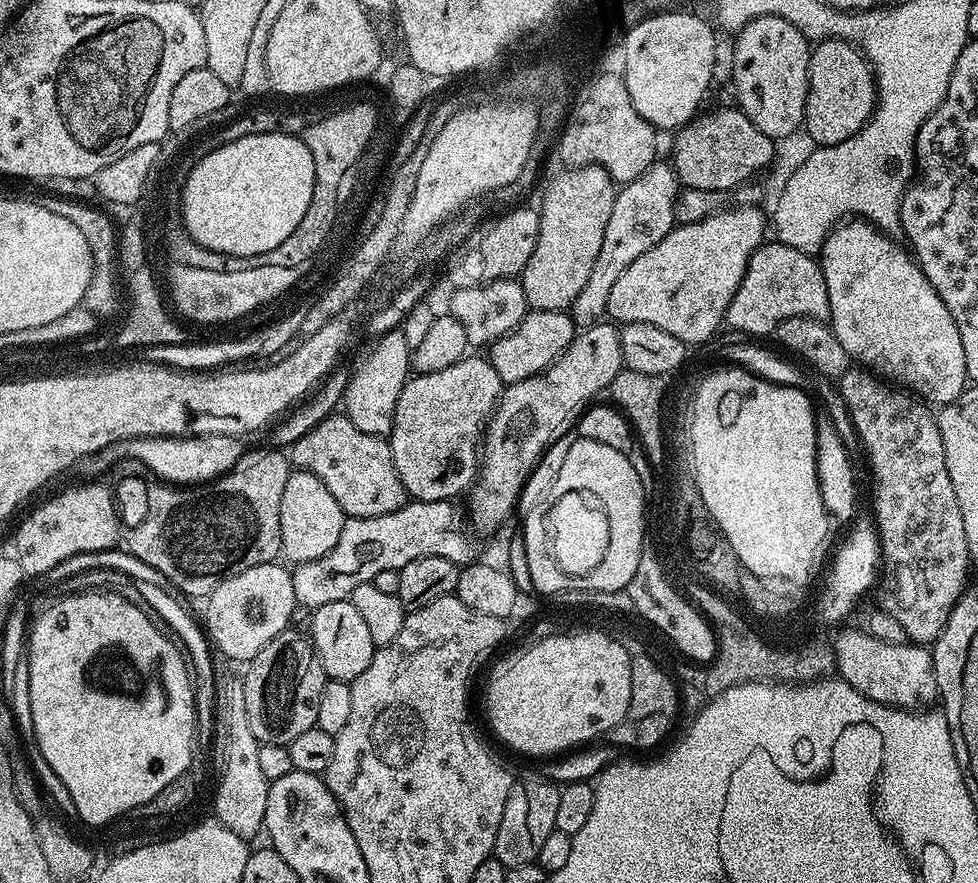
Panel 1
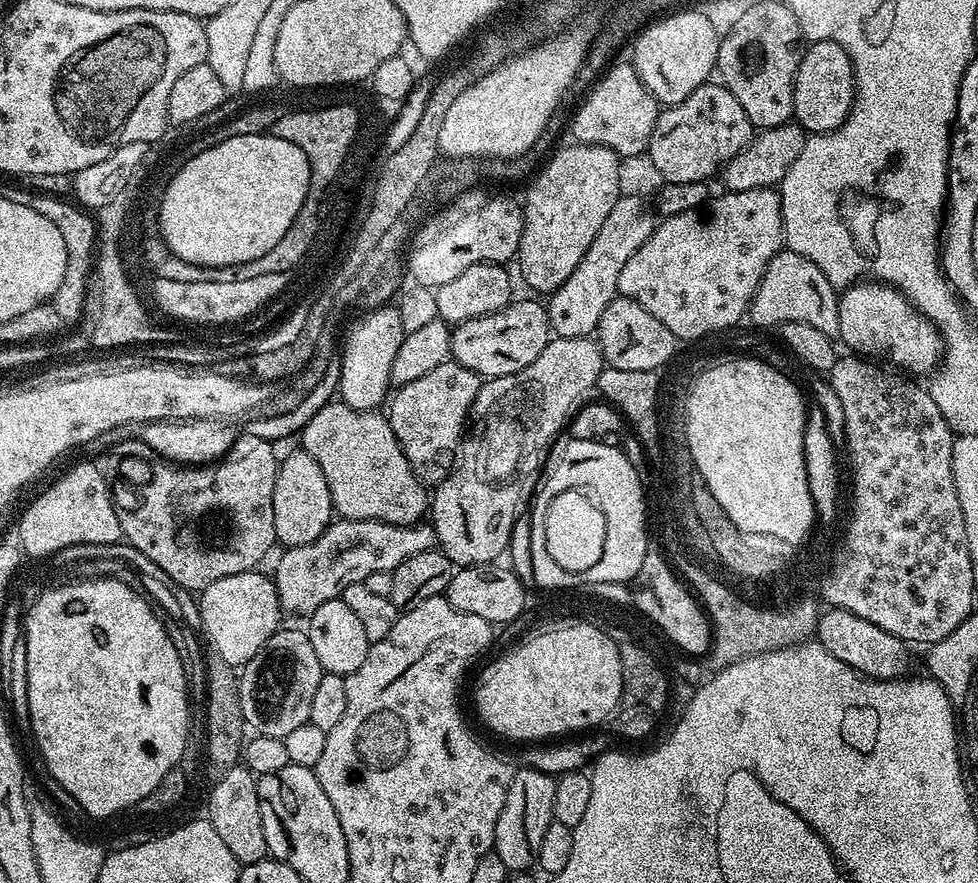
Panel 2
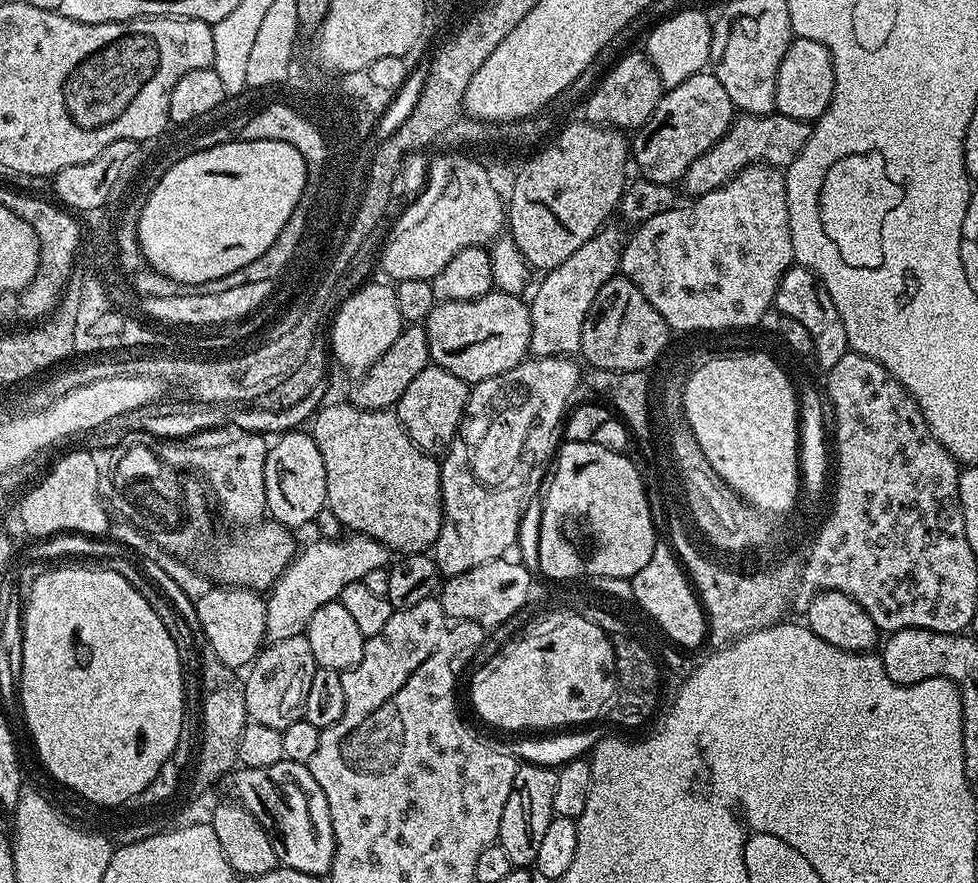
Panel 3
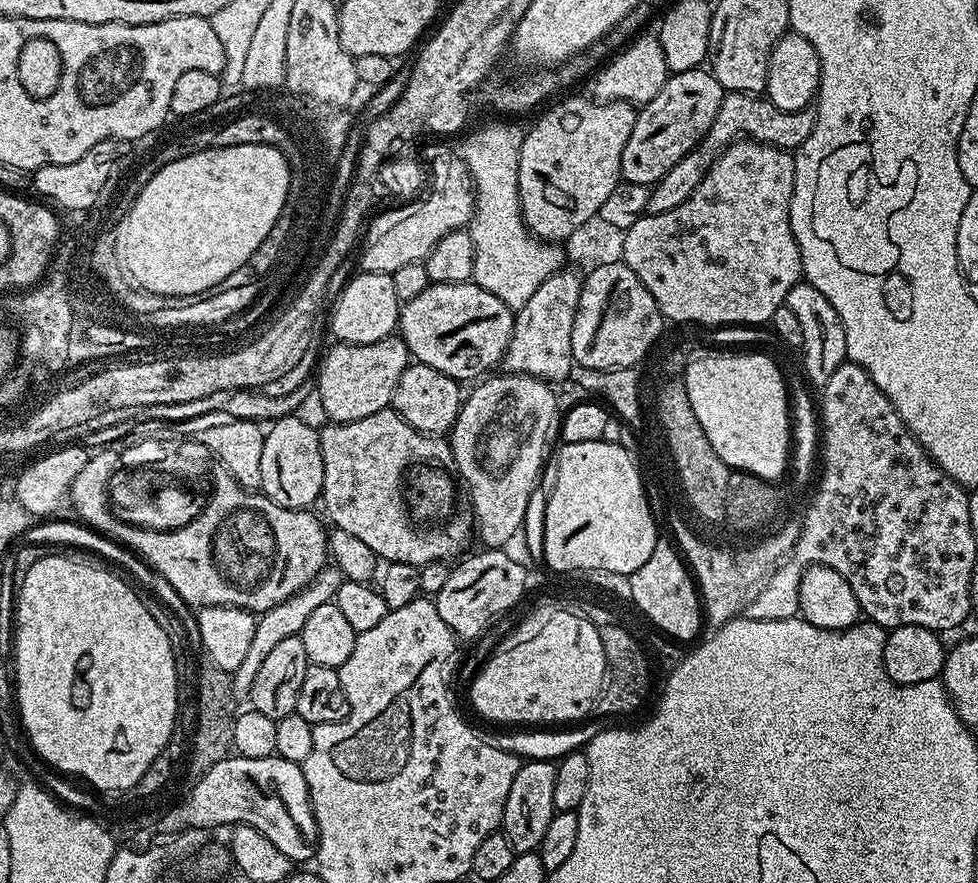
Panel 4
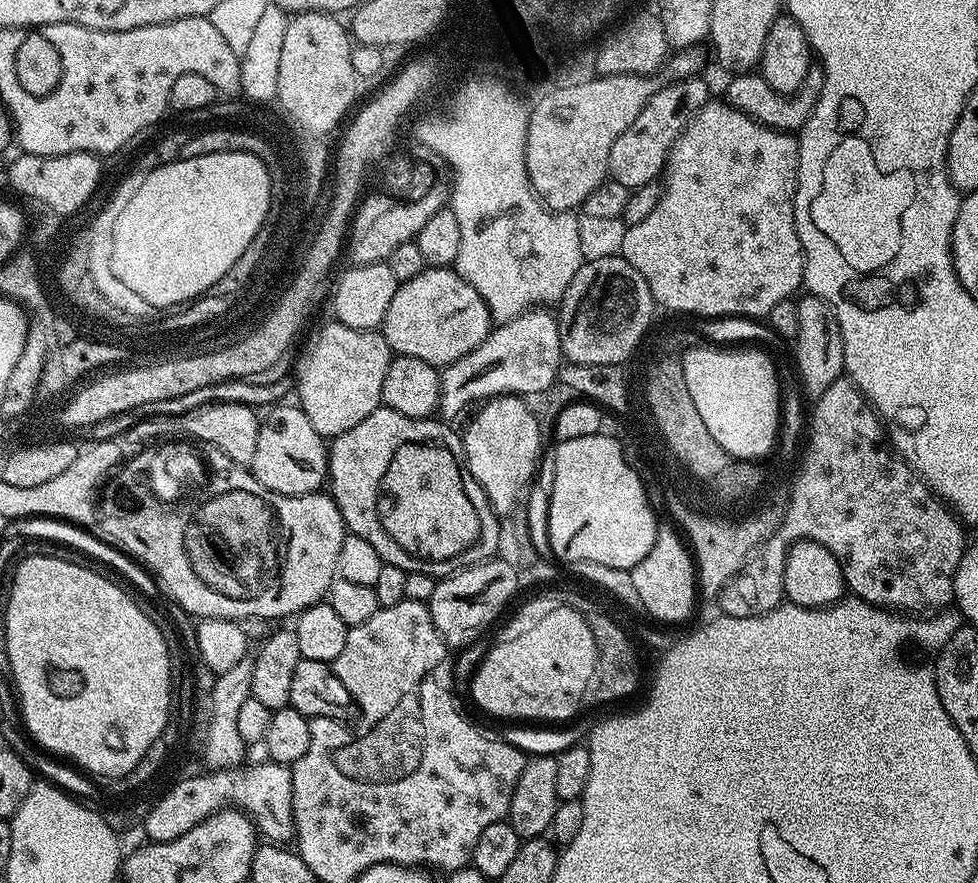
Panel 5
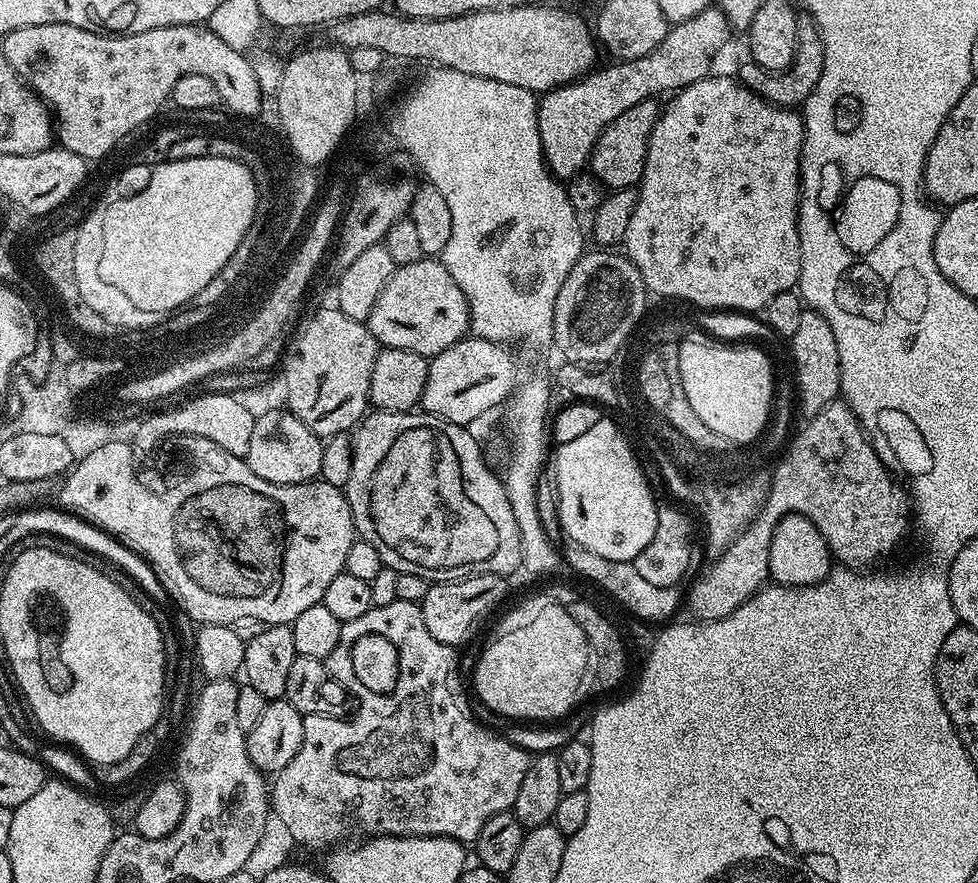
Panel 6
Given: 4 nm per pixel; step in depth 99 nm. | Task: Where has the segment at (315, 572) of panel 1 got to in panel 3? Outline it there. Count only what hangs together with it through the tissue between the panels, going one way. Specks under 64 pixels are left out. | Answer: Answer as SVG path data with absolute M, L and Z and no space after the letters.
M344 534L341 540L316 540L299 549L286 570L273 582L267 593L265 641L294 638L307 633L310 618L327 604L337 603L350 582L364 580L370 570L388 568L390 550L374 538L359 534Z

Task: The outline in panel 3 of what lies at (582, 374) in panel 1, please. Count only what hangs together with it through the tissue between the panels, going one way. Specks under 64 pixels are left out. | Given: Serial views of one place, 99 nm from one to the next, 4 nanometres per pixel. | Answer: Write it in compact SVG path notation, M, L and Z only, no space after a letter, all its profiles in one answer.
M572 356L526 358L518 366L494 378L486 378L471 385L460 419L460 428L452 445L439 461L440 497L444 517L430 555L435 560L441 577L466 574L466 570L474 570L474 566L507 557L515 549L522 514L529 502L537 499L541 491L540 475L544 472L544 463L547 460L549 463L557 451L564 418L573 403L572 395L575 394L576 387L581 387L582 384L581 365L576 365L574 361Z

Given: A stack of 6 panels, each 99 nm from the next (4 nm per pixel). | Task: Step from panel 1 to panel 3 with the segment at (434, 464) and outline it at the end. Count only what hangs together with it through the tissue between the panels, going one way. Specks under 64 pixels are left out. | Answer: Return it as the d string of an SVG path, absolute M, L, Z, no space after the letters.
M429 366L406 386L402 398L394 406L397 418L403 424L408 436L423 452L439 457L447 452L456 432L468 401L470 386L462 378L450 374L450 370Z

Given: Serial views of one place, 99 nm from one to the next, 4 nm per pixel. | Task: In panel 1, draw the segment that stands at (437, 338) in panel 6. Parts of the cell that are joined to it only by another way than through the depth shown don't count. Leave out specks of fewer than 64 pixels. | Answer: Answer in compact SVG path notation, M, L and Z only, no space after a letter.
M530 310L513 332L506 333L501 340L496 340L491 344L486 356L496 373L500 375L501 381L513 384L549 368L572 345L572 340L577 335L577 325L571 315L565 311L537 312Z

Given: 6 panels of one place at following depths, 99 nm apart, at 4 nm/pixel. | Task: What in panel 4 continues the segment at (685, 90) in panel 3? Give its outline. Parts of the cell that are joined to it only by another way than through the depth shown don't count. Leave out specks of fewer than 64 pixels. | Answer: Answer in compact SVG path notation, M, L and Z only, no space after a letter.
M707 67L671 73L658 95L637 111L634 130L630 130L622 149L621 177L629 184L657 184L670 166L690 154L707 136L724 93L724 87Z

